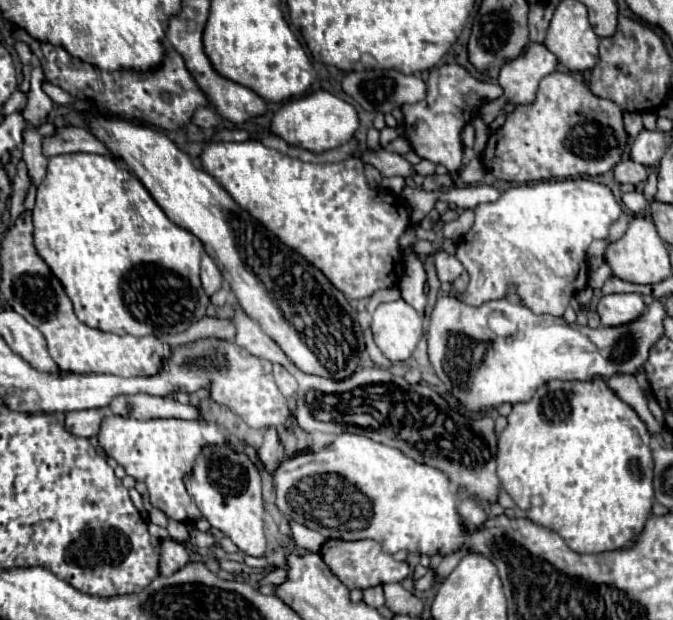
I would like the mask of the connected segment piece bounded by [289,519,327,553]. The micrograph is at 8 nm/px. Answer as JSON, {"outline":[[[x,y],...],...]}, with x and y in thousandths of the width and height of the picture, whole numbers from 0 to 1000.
{"outline":[[[429,837],[429,850],[432,850],[432,866],[435,866],[438,879],[447,882],[447,885],[453,885],[453,889],[474,892],[474,885],[486,873],[483,863],[477,863],[471,856],[465,856],[465,853],[459,853],[459,850],[435,840],[435,837]]]}

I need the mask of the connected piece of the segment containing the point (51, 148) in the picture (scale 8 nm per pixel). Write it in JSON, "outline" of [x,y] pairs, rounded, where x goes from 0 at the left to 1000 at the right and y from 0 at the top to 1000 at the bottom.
{"outline":[[[108,202],[85,205],[76,221],[64,221],[62,240],[70,253],[91,250],[91,247],[114,247],[114,244],[150,247],[165,253],[159,237],[135,211],[123,205],[108,205]]]}

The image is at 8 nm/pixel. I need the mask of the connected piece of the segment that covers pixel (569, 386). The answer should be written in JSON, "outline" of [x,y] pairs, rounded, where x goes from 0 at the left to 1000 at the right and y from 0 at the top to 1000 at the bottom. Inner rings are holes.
{"outline":[[[881,608],[884,615],[816,615],[810,624],[798,627],[795,640],[786,650],[768,650],[762,653],[759,669],[753,673],[753,689],[741,702],[738,711],[738,766],[744,773],[747,789],[756,795],[756,802],[765,808],[765,815],[789,837],[798,840],[798,847],[810,847],[813,853],[822,853],[837,866],[837,873],[845,879],[854,892],[890,892],[899,885],[923,885],[941,876],[941,866],[952,860],[970,815],[970,737],[967,737],[967,702],[958,689],[958,682],[949,676],[941,656],[926,650],[899,615],[887,618],[893,608]]]}

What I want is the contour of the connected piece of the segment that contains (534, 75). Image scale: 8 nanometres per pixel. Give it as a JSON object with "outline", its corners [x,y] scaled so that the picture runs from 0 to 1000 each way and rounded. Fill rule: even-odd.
{"outline":[[[786,69],[780,76],[780,82],[774,85],[774,92],[750,102],[744,108],[744,118],[741,118],[741,137],[747,140],[747,153],[740,160],[718,168],[712,179],[716,185],[718,195],[724,205],[724,213],[730,215],[728,200],[738,190],[743,179],[747,176],[752,166],[761,166],[762,169],[789,169],[798,156],[798,140],[801,140],[801,131],[822,118],[828,111],[828,92],[810,76],[810,73],[798,73],[798,69]]]}

